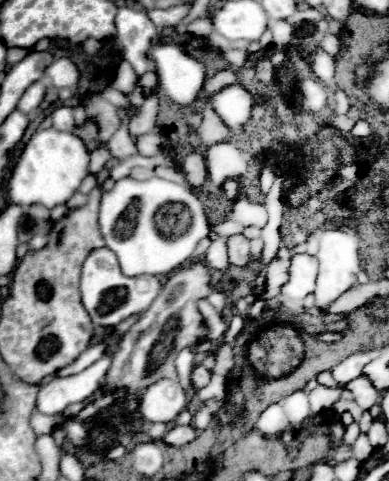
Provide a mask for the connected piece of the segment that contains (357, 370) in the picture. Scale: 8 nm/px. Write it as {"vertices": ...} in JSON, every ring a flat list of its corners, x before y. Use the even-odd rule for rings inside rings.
{"vertices":[[354,352,336,366,332,376,334,376,336,382,350,382,350,380,354,380,354,378,358,378,362,374,362,370,364,370,364,366,368,362,372,362,370,352]]}

